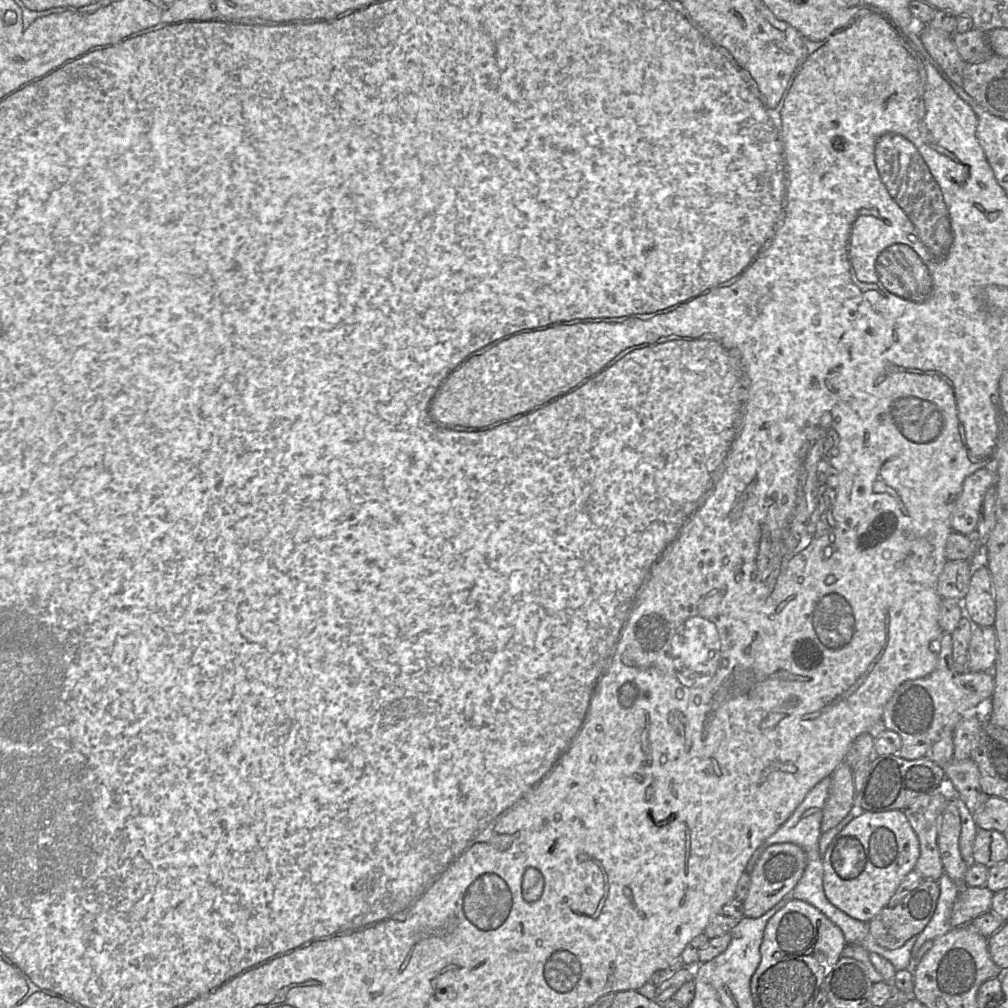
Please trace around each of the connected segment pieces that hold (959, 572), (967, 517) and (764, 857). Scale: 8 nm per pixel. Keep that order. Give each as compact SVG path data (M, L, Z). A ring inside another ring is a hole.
M947 561L938 578L939 596L962 602L968 592L974 567L972 561Z
M988 468L977 470L964 480L950 516L952 531L965 536L975 532L984 496L996 484L997 475Z
M777 843L769 846L760 856L750 873L750 886L742 901L744 917L758 918L773 908L792 890L803 875L807 864L805 852L793 843Z

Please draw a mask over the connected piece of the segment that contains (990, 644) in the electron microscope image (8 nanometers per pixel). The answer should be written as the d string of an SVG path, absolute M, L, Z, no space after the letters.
M973 626L966 671L992 672L996 659L997 638L994 627Z

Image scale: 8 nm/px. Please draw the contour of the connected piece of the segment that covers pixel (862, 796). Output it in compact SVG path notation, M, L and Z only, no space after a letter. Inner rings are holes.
M876 755L871 758L859 796L860 811L903 811L918 797L935 791L945 777L943 767L927 758L906 760L896 755Z

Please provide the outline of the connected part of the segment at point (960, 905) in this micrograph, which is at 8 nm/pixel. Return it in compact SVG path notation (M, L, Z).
M963 887L950 914L952 928L969 925L980 915L991 910L994 893L986 887Z

